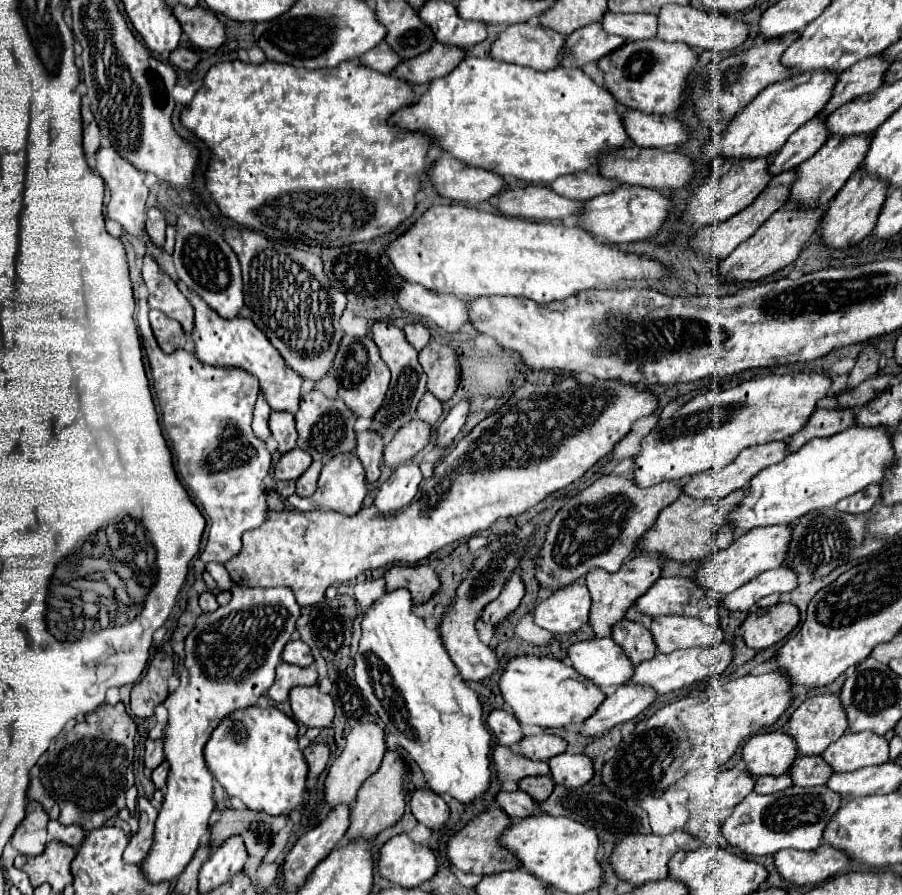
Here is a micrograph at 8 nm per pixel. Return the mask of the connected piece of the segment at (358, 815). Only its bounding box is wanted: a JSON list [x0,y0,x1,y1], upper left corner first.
[344,750,408,840]

